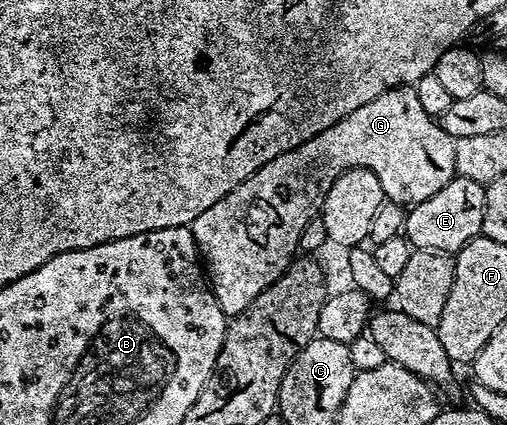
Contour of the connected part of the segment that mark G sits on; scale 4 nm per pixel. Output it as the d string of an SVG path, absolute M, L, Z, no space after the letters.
M406 85L392 87L387 93L375 97L375 101L367 101L367 105L359 105L359 109L355 109L355 113L347 113L347 117L335 121L335 125L331 125L331 129L323 129L323 133L311 137L311 141L303 141L303 145L299 145L287 153L279 153L279 157L267 161L267 165L263 165L255 173L251 173L251 177L247 177L247 181L235 185L235 189L231 189L231 193L227 193L227 197L219 197L219 201L215 201L215 205L211 205L211 209L203 209L203 213L199 213L199 217L195 217L195 221L191 224L191 230L197 242L197 250L203 260L209 285L213 289L213 296L219 301L219 309L223 309L226 317L243 313L243 309L247 309L247 305L251 305L251 301L255 297L259 297L259 293L263 289L271 286L289 268L290 263L298 254L297 246L301 243L301 234L308 229L312 219L314 222L318 218L323 201L327 197L327 189L331 189L331 185L335 185L337 178L347 169L356 167L371 169L379 177L379 183L383 185L383 193L388 202L402 205L422 203L427 201L427 197L435 197L435 193L439 193L439 189L443 189L443 185L447 185L447 181L451 181L457 175L455 147L454 139L441 127L440 122L423 110L423 104L419 102L419 97L415 97L413 86Z

